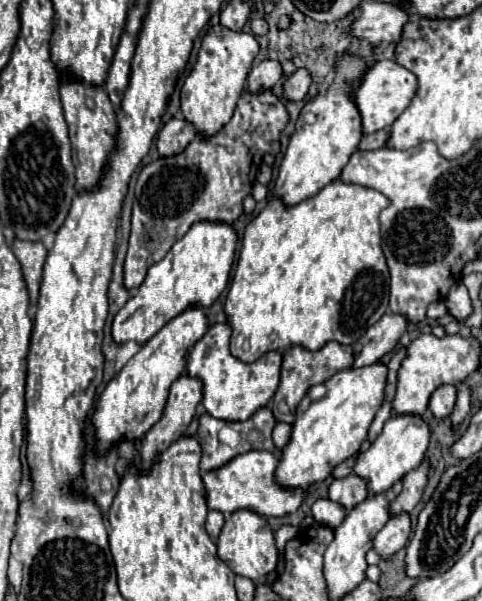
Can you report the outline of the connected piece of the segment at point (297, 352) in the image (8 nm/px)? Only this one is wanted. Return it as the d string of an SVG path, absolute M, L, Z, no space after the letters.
M333 341L327 343L319 351L309 351L303 347L289 347L287 351L283 351L281 381L279 381L279 387L277 387L271 403L269 403L269 409L275 415L275 421L293 423L295 407L299 405L299 401L307 393L307 389L313 385L325 383L331 375L335 375L335 371L343 371L343 367L351 367L351 365L353 365L353 349L333 343Z

